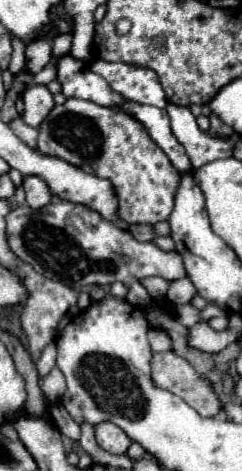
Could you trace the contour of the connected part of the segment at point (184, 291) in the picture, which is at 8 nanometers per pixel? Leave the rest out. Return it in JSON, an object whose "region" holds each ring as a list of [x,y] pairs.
{"region":[[[185,276],[185,278],[173,280],[173,282],[169,284],[167,298],[169,298],[173,304],[189,304],[195,294],[197,294],[197,292],[195,292],[195,286],[193,286],[191,280]]]}

